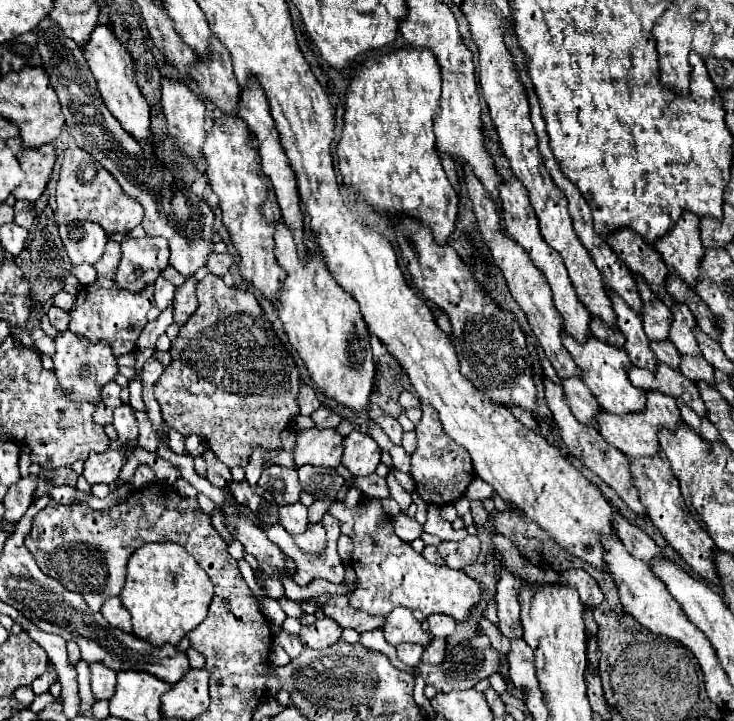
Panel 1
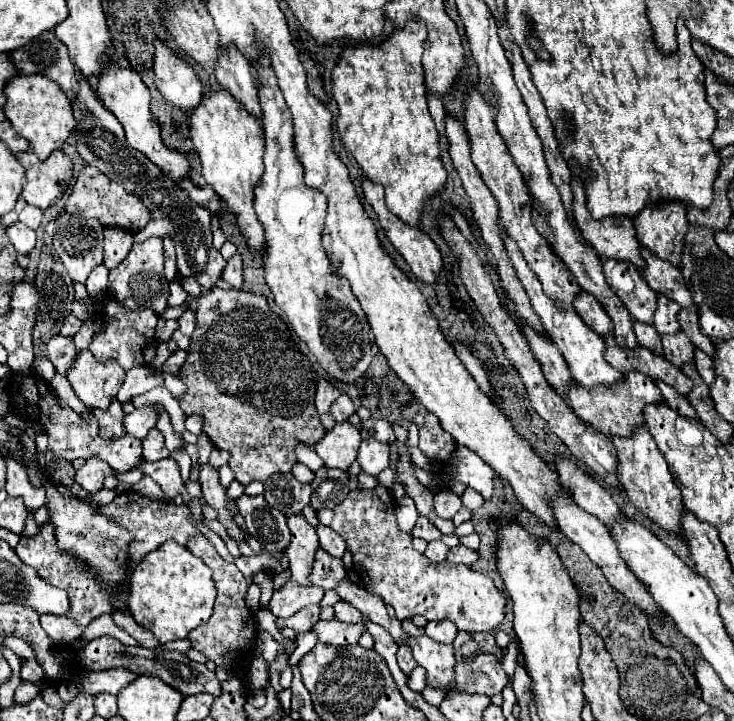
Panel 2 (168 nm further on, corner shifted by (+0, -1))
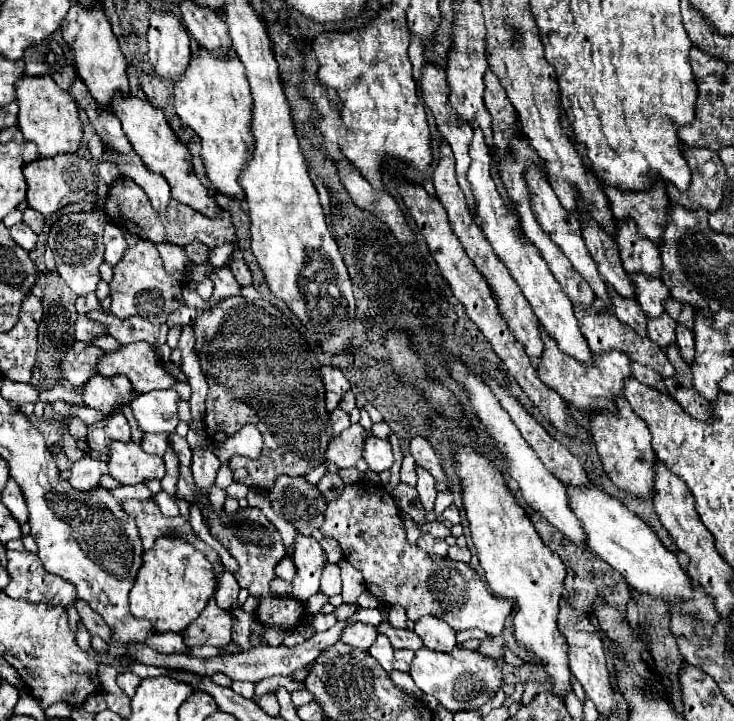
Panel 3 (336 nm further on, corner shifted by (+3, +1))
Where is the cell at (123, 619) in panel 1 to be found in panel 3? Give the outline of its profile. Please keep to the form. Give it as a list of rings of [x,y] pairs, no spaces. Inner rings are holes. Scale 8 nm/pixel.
[[[165,632],[165,634],[153,634],[147,640],[147,646],[161,654],[187,654],[191,656],[191,648],[183,642],[181,634],[175,632]]]

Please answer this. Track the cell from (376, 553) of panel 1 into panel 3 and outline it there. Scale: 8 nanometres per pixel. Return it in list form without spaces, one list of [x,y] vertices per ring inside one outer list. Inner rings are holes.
[[[369,482],[345,486],[343,494],[327,504],[321,532],[341,544],[345,560],[363,572],[365,586],[373,596],[381,604],[403,606],[411,622],[431,614],[445,620],[455,632],[479,628],[499,636],[507,616],[513,612],[513,602],[493,596],[469,564],[429,556],[417,544],[409,544],[399,508],[381,486]]]

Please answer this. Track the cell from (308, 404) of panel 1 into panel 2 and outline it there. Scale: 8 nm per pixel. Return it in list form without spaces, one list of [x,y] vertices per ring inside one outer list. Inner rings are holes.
[[[318,380],[318,386],[316,386],[316,398],[314,398],[314,406],[318,410],[318,414],[326,414],[332,406],[332,402],[340,396],[340,390],[334,388],[328,380]]]

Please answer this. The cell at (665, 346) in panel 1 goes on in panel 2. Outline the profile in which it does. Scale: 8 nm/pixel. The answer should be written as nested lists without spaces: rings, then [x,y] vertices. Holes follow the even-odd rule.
[[[634,320],[634,334],[638,338],[638,344],[652,350],[654,354],[664,356],[664,348],[662,348],[662,340],[660,334],[656,332],[656,328],[652,324],[640,324]]]

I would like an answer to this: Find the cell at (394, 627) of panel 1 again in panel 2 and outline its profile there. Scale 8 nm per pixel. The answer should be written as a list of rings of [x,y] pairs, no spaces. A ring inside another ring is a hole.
[[[426,634],[424,636],[410,636],[406,644],[412,648],[416,662],[422,668],[426,668],[428,686],[446,690],[448,684],[454,678],[452,668],[456,664],[456,656],[454,656],[452,644],[432,642],[432,638],[428,638]]]

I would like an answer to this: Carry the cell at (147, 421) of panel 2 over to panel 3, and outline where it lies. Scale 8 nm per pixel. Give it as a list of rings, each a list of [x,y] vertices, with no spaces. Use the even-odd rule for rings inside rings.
[[[175,388],[153,390],[137,396],[137,400],[131,402],[131,408],[139,422],[139,428],[143,432],[163,432],[163,434],[175,432],[175,426],[179,424],[177,416],[179,400],[181,398]]]

